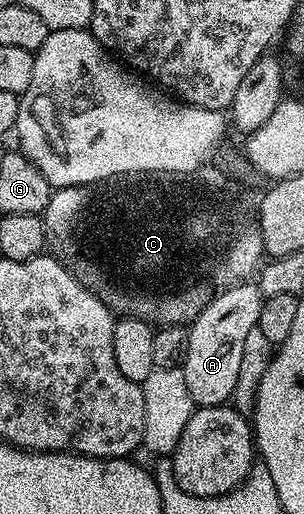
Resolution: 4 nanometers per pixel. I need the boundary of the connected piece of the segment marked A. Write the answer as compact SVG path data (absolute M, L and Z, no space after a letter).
M244 280L227 287L228 290L208 301L206 308L189 326L189 356L185 356L181 369L196 407L222 406L234 399L237 372L241 372L241 351L245 349L249 332L259 325L264 296L258 285Z

